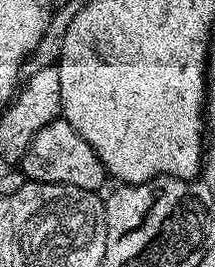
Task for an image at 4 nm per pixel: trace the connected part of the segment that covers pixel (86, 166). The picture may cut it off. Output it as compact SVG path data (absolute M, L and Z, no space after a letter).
M64 119L48 123L36 131L32 143L28 143L28 151L24 151L20 168L27 181L71 185L91 191L101 190L101 185L108 181L104 163L100 163L96 151L92 151L85 139Z

